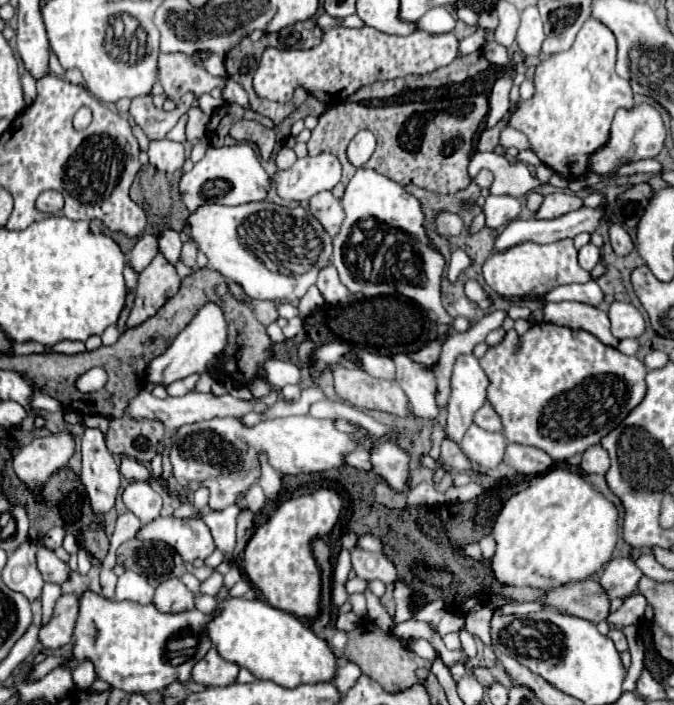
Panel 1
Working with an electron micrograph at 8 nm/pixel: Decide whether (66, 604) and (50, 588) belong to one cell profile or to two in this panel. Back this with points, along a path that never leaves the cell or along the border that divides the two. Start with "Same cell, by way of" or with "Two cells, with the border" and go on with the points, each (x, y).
Two cells, with the border (42, 624), (46, 624), (46, 622), (49, 622), (49, 619), (52, 617), (53, 614), (55, 603), (57, 602), (57, 599), (62, 595)

